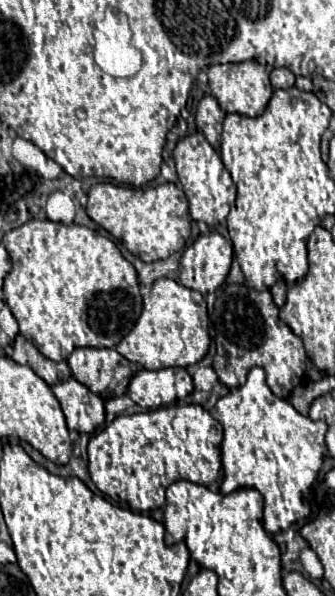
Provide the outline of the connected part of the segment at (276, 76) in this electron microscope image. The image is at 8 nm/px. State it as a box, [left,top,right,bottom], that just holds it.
[271,67,295,89]

